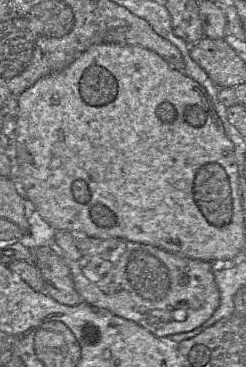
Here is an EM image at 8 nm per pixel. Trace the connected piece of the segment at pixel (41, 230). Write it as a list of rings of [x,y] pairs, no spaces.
[[[25,199],[25,215],[28,219],[29,230],[22,240],[30,249],[41,246],[50,247],[57,255],[61,257],[61,249],[55,242],[56,230],[45,222],[39,213],[34,209],[33,204]]]

